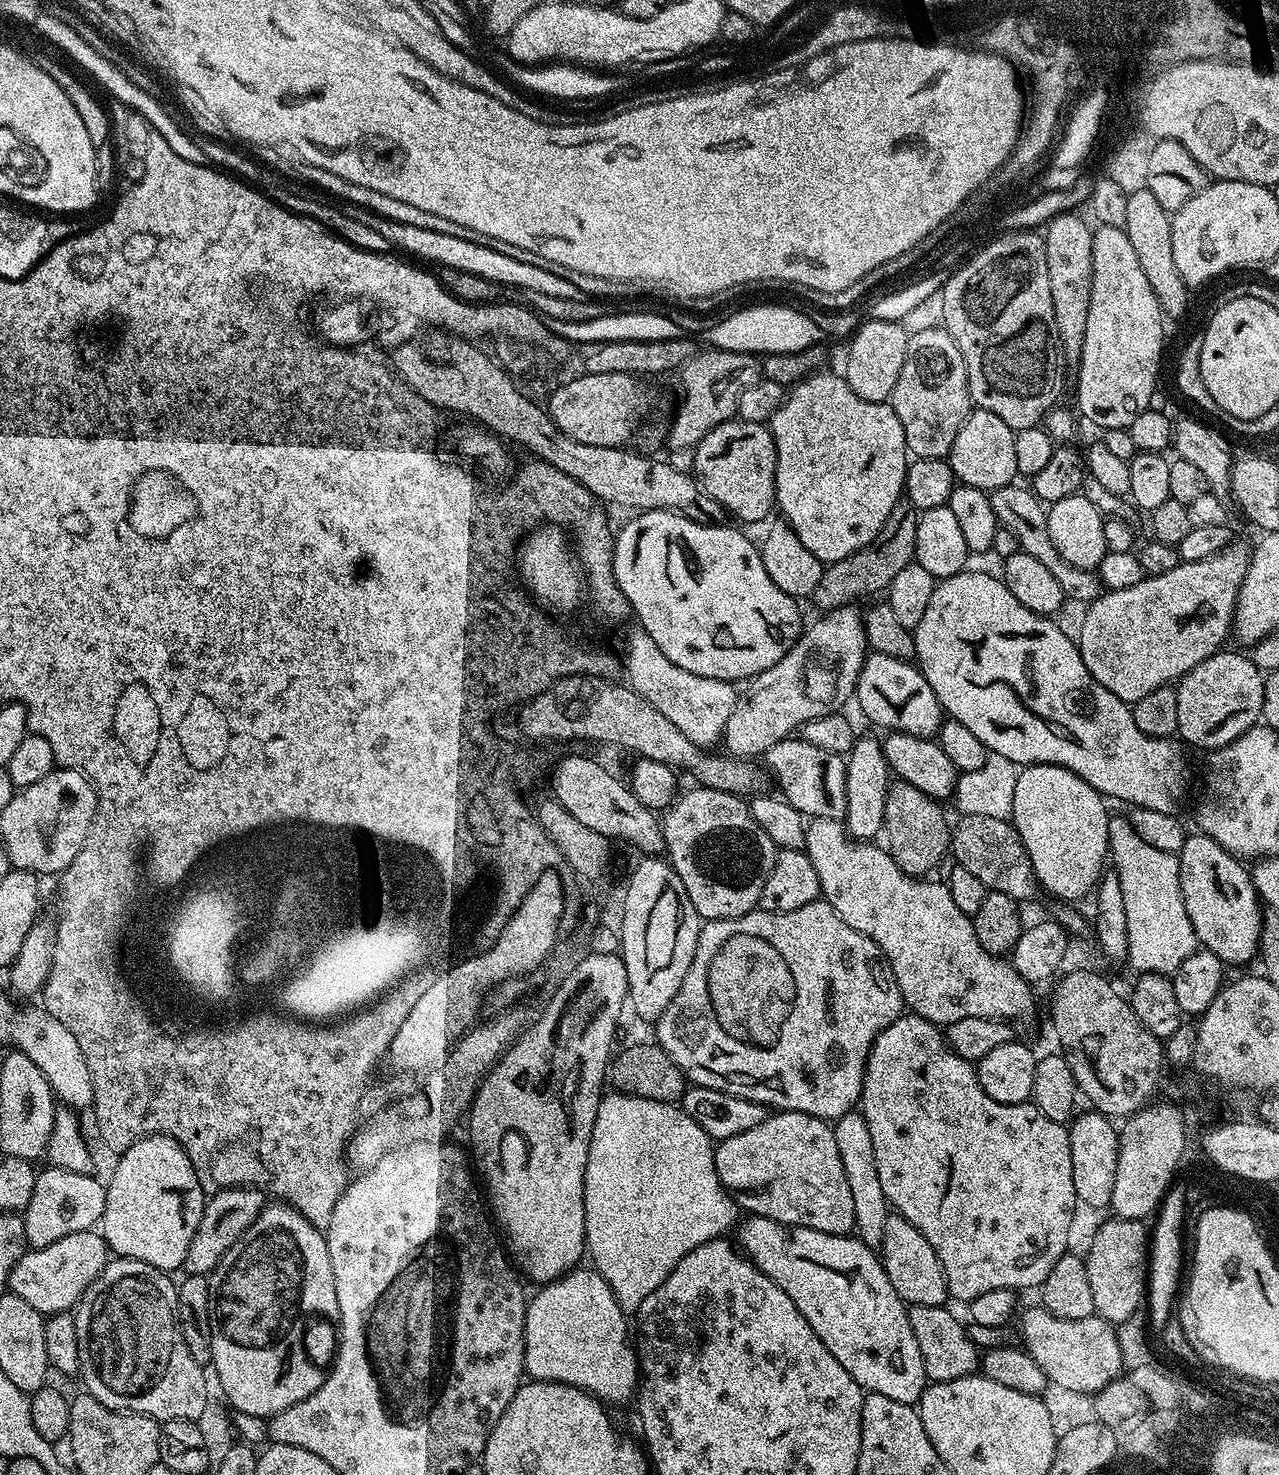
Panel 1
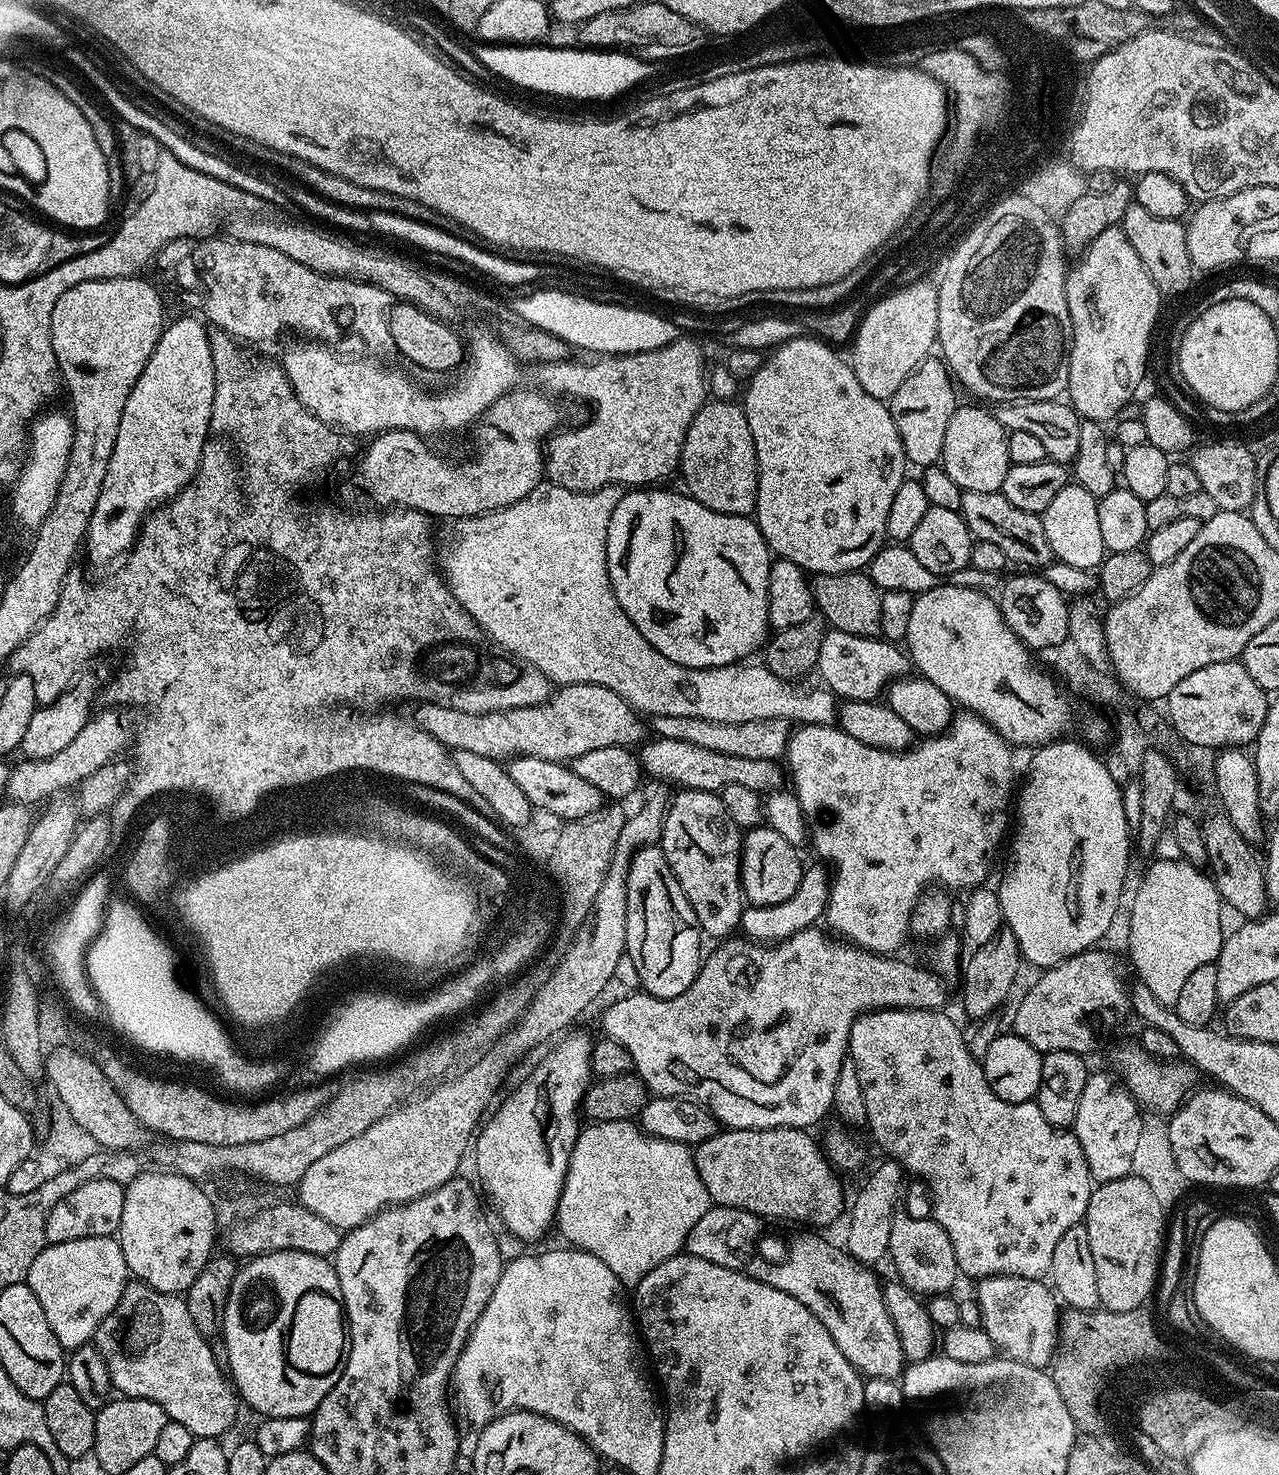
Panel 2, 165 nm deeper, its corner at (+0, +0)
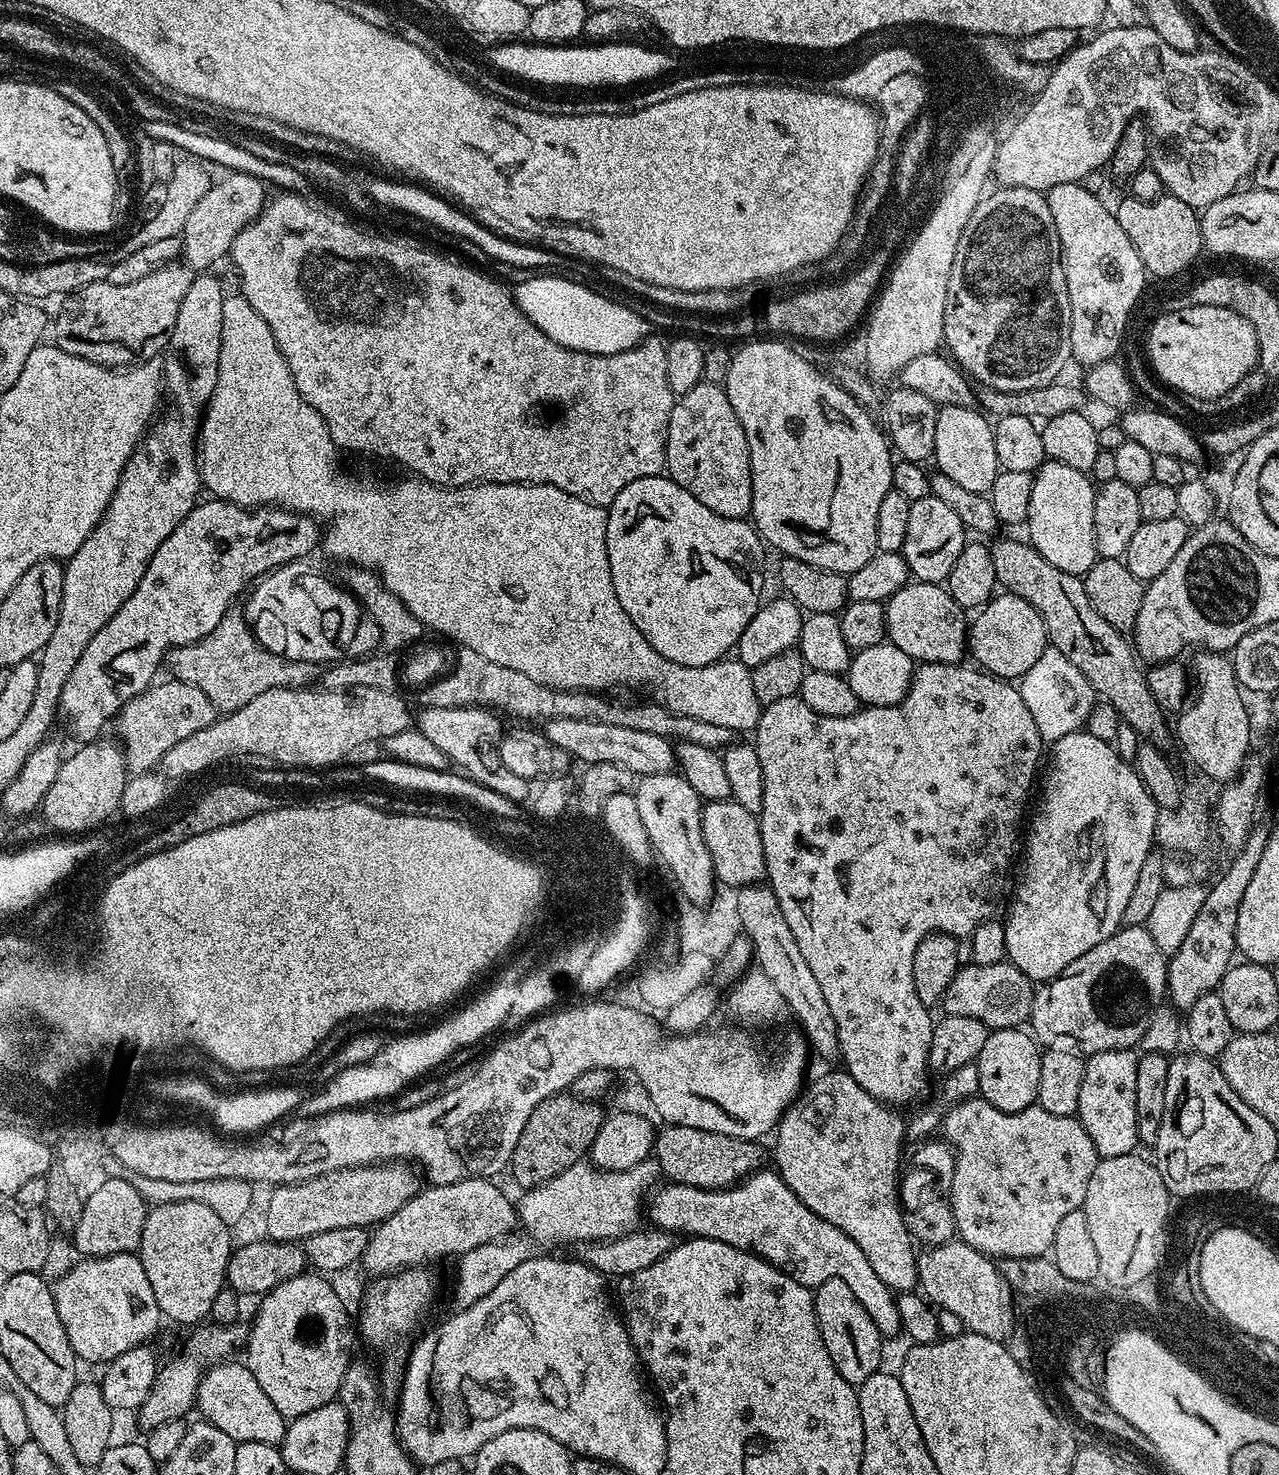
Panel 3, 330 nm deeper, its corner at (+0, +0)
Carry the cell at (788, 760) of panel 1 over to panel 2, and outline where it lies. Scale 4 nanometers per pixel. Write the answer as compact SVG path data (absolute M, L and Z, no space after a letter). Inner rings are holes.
M674 738L650 740L639 745L638 759L643 775L653 776L653 781L663 782L669 786L680 784L676 786L693 792L717 794L726 786L746 786L749 790L761 794L781 787L782 768L775 760L734 758L734 754L718 754L718 750L702 750L702 746L694 746L694 742L678 742Z

